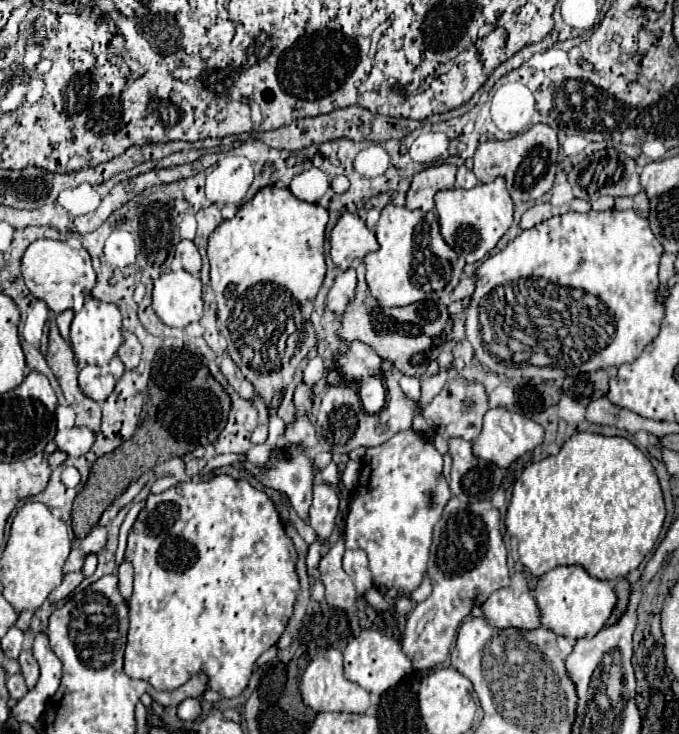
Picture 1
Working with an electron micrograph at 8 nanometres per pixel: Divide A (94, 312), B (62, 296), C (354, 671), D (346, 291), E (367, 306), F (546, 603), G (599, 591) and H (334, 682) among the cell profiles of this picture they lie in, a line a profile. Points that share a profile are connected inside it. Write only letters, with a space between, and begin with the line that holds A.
A
B
C
D
E
F G
H

